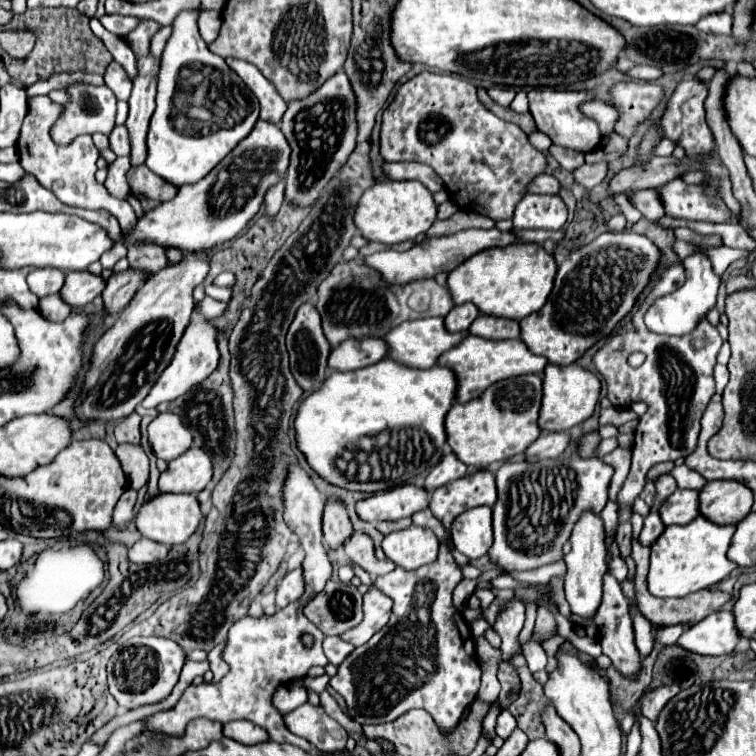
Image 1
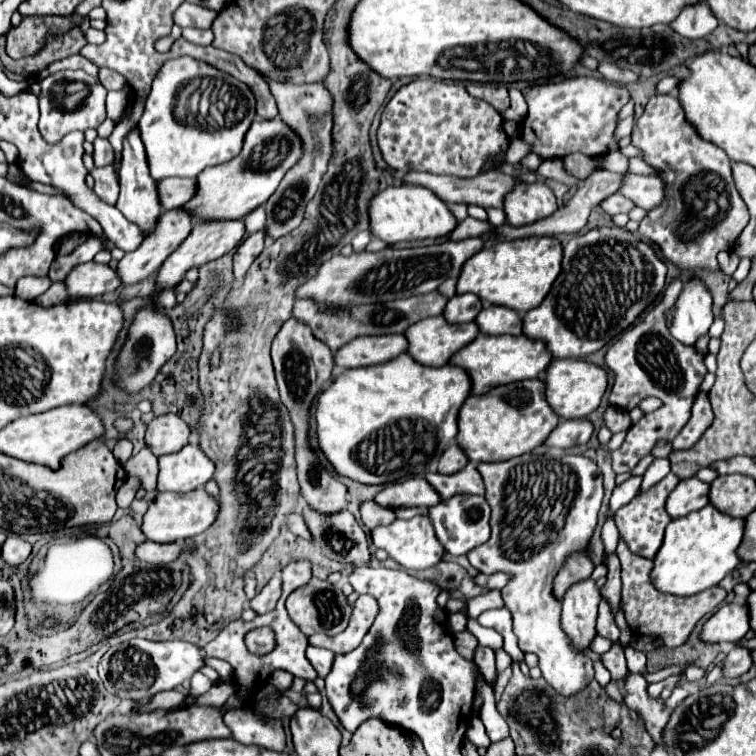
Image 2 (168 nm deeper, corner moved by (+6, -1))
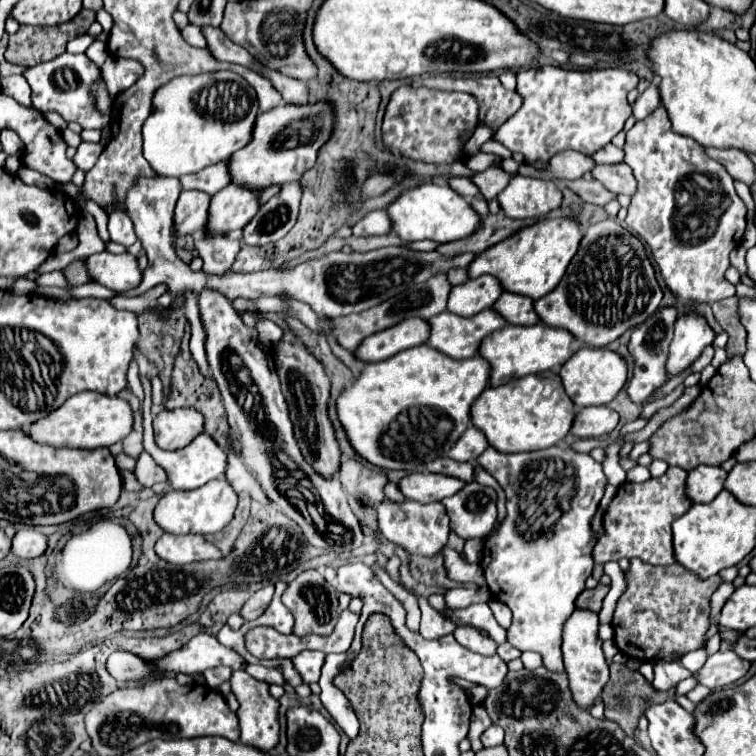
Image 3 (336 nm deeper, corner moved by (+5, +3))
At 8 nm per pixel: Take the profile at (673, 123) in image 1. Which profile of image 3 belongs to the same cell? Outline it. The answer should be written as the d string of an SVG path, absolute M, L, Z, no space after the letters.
M663 103L627 131L623 149L625 163L639 181L625 223L651 247L669 289L681 303L715 303L735 295L735 285L725 281L725 271L729 253L741 245L747 209L727 169L711 159L703 145L671 129Z

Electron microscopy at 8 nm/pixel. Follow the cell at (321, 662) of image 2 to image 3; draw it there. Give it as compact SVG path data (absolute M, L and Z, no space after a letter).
M301 651L299 655L293 657L295 669L301 673L305 683L319 681L323 661L325 661L325 653L321 653L321 651Z

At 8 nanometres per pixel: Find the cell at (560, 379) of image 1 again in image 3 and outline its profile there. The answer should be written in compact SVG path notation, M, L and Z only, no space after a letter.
M581 347L571 355L571 359L563 363L559 377L563 381L565 393L575 403L575 407L581 409L591 405L607 405L627 381L627 363L613 351Z

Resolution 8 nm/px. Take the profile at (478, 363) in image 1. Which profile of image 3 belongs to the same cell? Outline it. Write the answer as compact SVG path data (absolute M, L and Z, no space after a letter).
M543 323L531 325L531 327L519 327L519 325L505 325L503 329L493 331L487 335L479 345L479 357L483 357L491 365L489 373L489 385L497 387L505 383L511 377L525 377L531 373L543 373L559 369L569 357L571 357L571 343L573 335L563 329L551 329Z

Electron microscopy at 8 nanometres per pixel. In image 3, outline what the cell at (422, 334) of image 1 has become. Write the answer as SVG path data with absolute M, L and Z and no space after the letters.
M493 309L481 311L471 319L463 319L455 313L443 311L443 315L435 315L429 319L431 333L425 345L453 359L475 357L481 339L505 325L505 319L501 319Z

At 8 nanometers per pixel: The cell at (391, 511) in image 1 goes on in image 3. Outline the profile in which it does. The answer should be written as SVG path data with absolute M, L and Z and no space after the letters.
M411 473L403 477L397 485L407 499L413 499L419 503L431 503L431 501L441 501L445 497L455 495L465 483L459 483L459 479L451 479L447 475Z

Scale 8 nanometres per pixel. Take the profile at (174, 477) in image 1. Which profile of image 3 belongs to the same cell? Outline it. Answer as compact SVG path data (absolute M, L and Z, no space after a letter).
M147 417L145 421L145 435L143 435L143 447L145 451L155 459L155 463L159 463L165 473L167 473L167 483L171 489L197 489L201 485L205 485L211 479L221 479L227 467L227 453L207 435L201 433L197 435L187 447L179 449L179 451L163 451L157 447L157 443L153 443L153 429L151 429L151 417Z

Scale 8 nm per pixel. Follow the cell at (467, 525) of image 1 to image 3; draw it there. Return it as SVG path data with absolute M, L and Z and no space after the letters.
M469 483L441 503L451 519L451 531L461 539L485 539L497 521L497 493L491 487Z

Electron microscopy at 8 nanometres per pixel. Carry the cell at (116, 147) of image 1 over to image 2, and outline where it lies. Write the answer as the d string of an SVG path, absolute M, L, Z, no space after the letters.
M94 139L94 165L96 167L104 167L104 165L110 165L114 161L114 153L112 153L112 145L108 143L108 139Z

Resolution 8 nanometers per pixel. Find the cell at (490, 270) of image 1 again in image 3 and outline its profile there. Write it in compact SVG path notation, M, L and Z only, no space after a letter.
M565 217L539 219L535 225L523 227L505 241L479 253L467 269L469 279L477 279L481 275L493 275L495 279L499 279L503 291L515 295L527 295L533 301L537 301L549 291L553 291L553 287L561 281L571 257L579 249L581 237L583 233L579 231L579 225L573 219Z

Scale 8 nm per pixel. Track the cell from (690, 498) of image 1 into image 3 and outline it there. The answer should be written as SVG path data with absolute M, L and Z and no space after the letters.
M699 465L687 475L685 483L685 495L691 503L709 503L719 495L723 489L723 479L727 473L721 467L711 465Z

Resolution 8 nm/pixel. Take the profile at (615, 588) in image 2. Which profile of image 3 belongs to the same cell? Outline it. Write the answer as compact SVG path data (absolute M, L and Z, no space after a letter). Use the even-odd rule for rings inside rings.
M599 583L597 587L593 589L583 589L577 597L575 603L579 603L579 607L587 607L591 611L599 611L601 609L601 603L603 603L603 597L609 593L609 585L603 585ZM583 603L583 605L581 605Z

